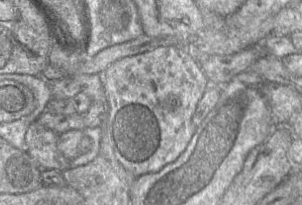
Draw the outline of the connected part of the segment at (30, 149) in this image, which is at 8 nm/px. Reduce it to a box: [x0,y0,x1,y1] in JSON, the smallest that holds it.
[25,121,70,171]

